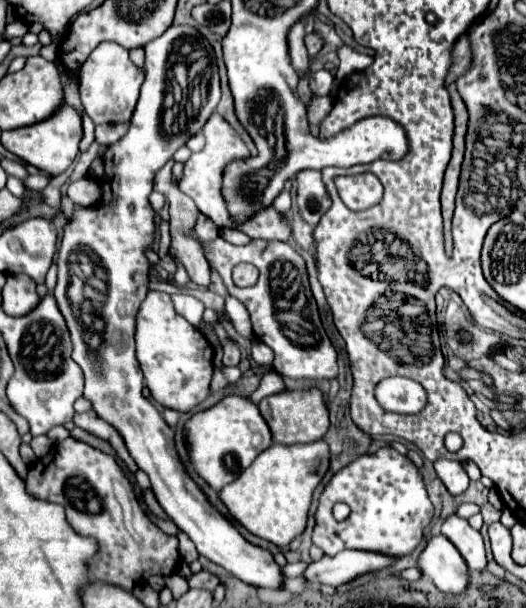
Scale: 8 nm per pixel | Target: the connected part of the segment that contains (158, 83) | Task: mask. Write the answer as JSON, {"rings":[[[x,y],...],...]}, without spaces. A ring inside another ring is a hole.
{"rings":[[[172,24],[162,36],[158,36],[156,40],[148,42],[144,46],[146,50],[146,62],[144,62],[144,84],[142,84],[142,92],[140,92],[140,100],[136,104],[132,122],[130,122],[130,130],[124,138],[120,138],[116,144],[108,146],[106,154],[104,154],[104,176],[100,178],[100,186],[102,186],[102,200],[96,206],[90,208],[80,208],[70,222],[64,228],[64,236],[60,242],[60,250],[58,250],[58,282],[54,288],[54,298],[58,304],[58,310],[62,312],[62,316],[66,318],[66,326],[70,330],[70,338],[72,338],[72,358],[74,362],[82,368],[84,372],[84,398],[90,400],[92,410],[98,414],[98,418],[102,418],[104,422],[110,422],[110,426],[114,426],[118,430],[118,434],[122,434],[126,448],[130,450],[130,456],[134,458],[134,462],[138,464],[140,470],[144,470],[150,478],[152,484],[152,492],[158,500],[158,504],[164,508],[164,512],[172,518],[172,522],[190,536],[190,540],[196,544],[196,550],[200,556],[208,558],[210,562],[222,566],[224,570],[228,570],[230,574],[234,574],[236,578],[240,578],[246,584],[252,584],[256,588],[280,588],[282,586],[282,570],[280,566],[274,562],[272,554],[260,546],[250,544],[240,532],[238,528],[226,518],[222,516],[206,498],[206,494],[200,490],[200,486],[190,478],[190,474],[186,472],[178,452],[176,452],[176,444],[174,444],[174,430],[164,422],[164,418],[160,416],[160,412],[142,396],[142,388],[144,388],[144,376],[142,370],[138,366],[136,360],[136,348],[134,348],[134,318],[140,306],[140,292],[138,290],[148,290],[148,268],[150,262],[144,256],[146,248],[152,248],[152,238],[156,232],[156,224],[154,224],[154,210],[150,210],[150,202],[148,196],[152,192],[152,182],[154,182],[154,174],[174,156],[174,152],[186,144],[188,138],[192,138],[194,134],[198,134],[202,130],[202,126],[206,124],[206,120],[210,118],[210,114],[216,110],[216,104],[220,100],[220,78],[218,78],[218,68],[216,68],[216,60],[214,56],[208,62],[208,72],[206,76],[200,78],[200,90],[204,100],[200,104],[200,110],[190,112],[188,106],[184,104],[174,104],[174,108],[166,108],[166,74],[168,74],[168,56],[174,50],[176,42],[200,42],[200,32],[194,26],[188,24]],[[92,250],[94,254],[98,254],[100,262],[104,262],[104,270],[108,274],[108,290],[106,290],[106,304],[104,304],[104,322],[106,322],[106,330],[104,330],[104,344],[100,346],[98,354],[92,354],[84,342],[84,334],[82,334],[82,324],[78,320],[78,316],[72,314],[70,302],[68,302],[67,289],[70,284],[70,276],[68,262],[70,262],[70,254],[74,252],[88,252]]]}

